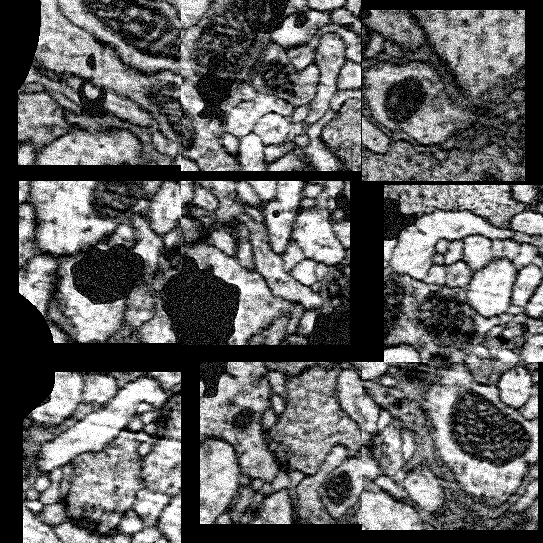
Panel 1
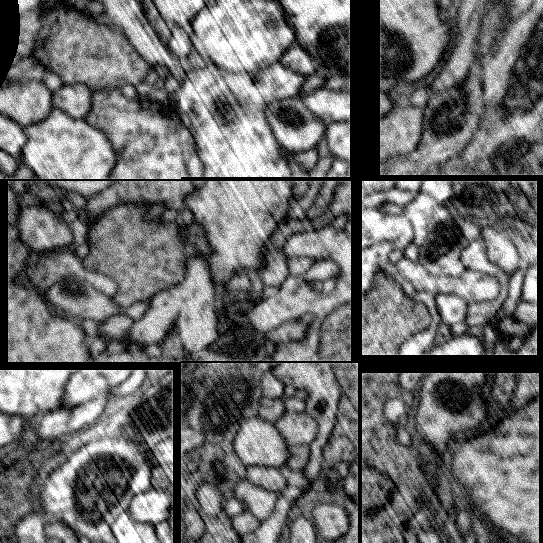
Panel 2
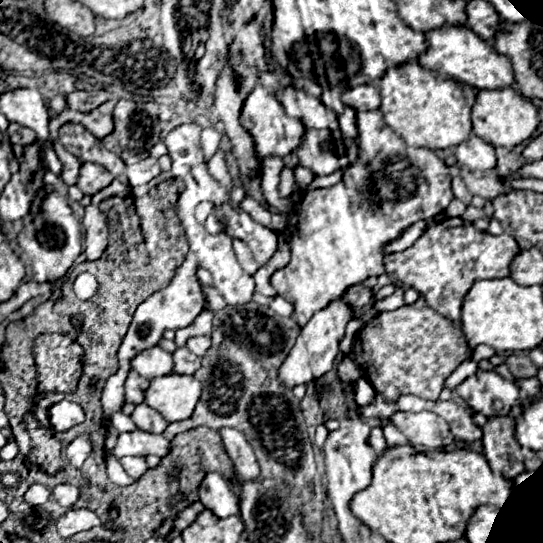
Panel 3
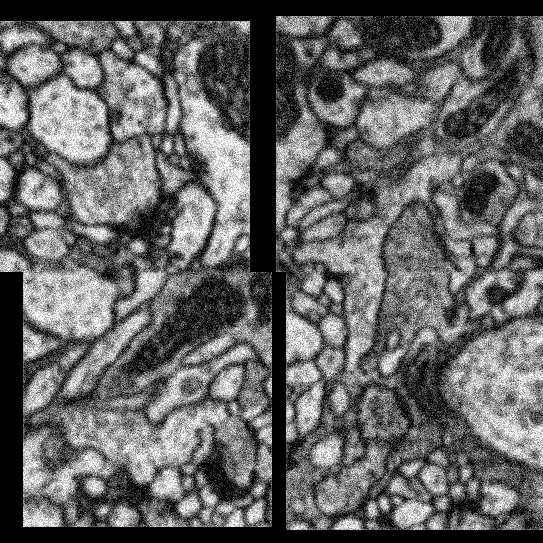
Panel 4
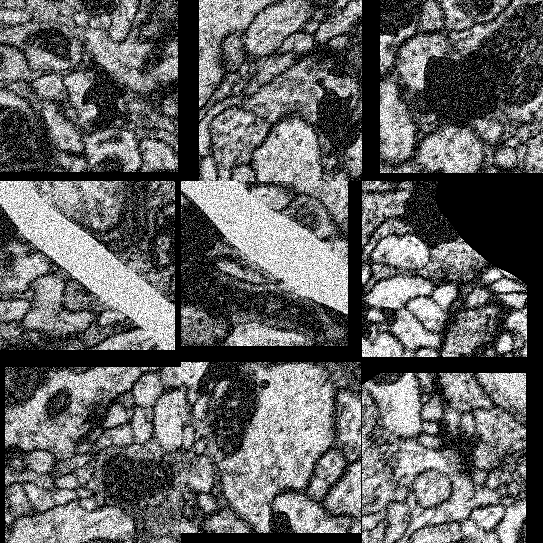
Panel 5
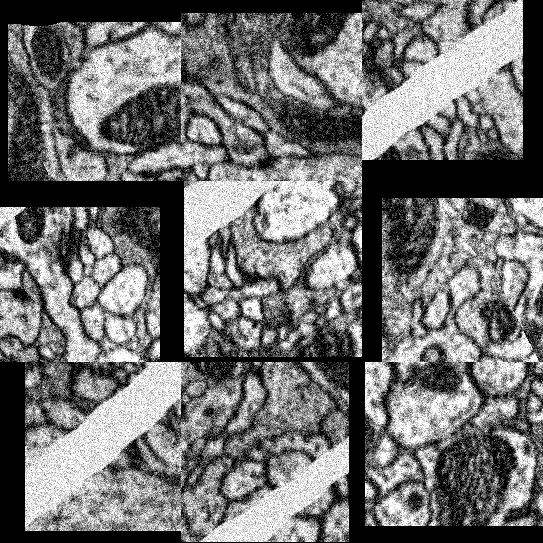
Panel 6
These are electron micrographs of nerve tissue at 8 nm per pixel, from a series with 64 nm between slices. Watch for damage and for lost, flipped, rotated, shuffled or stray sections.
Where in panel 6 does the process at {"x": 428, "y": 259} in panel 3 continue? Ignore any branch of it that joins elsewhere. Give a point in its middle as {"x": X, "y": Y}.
{"x": 204, "y": 506}

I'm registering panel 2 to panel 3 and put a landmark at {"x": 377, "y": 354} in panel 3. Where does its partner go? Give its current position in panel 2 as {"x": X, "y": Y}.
{"x": 159, "y": 265}

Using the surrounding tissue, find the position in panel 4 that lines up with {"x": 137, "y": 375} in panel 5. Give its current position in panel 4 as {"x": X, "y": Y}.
{"x": 347, "y": 328}

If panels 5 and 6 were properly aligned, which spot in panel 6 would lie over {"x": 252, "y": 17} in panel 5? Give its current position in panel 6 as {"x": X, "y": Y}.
{"x": 508, "y": 73}

